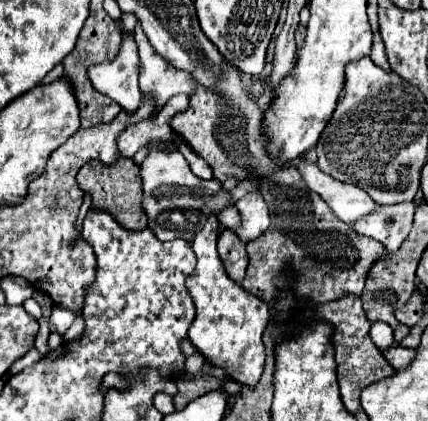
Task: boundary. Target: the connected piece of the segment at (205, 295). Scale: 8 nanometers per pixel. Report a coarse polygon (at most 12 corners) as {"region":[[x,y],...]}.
{"region":[[210,215],[186,279],[188,337],[206,363],[256,387],[270,307],[226,275]]}

